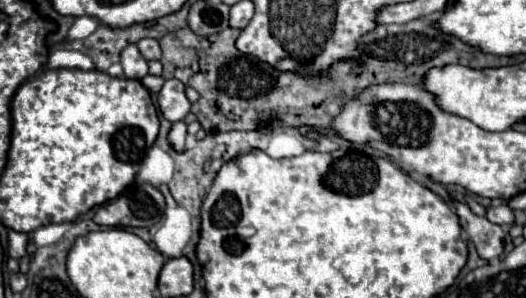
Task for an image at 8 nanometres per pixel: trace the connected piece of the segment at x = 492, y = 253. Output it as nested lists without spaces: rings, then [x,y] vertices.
[[[451,201],[451,205],[459,215],[461,227],[469,233],[469,239],[477,247],[479,257],[485,261],[497,259],[503,253],[503,239],[505,239],[503,229],[499,225],[493,225],[491,221],[485,221],[485,217],[475,215],[465,203]]]

